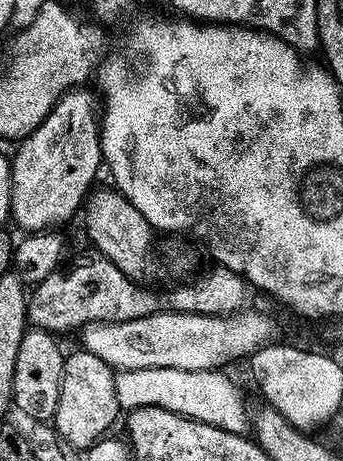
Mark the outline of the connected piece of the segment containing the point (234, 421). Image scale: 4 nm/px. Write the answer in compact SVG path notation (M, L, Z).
M180 368L158 370L158 383L142 383L142 389L120 389L118 399L123 410L131 411L139 406L158 406L174 411L195 421L210 423L222 430L230 430L243 436L253 426L252 413L248 411L241 389L221 370L182 371Z

